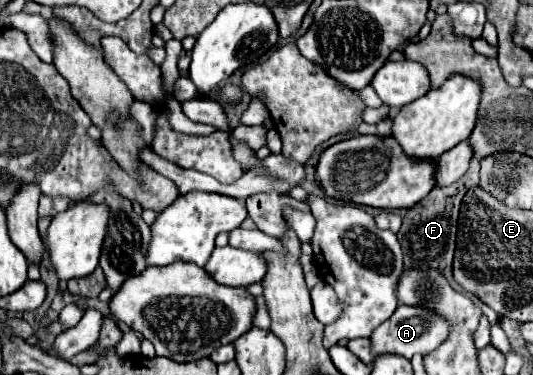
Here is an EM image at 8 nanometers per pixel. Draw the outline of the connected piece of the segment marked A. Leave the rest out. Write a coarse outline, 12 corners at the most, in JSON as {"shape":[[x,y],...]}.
{"shape":[[399,305],[371,333],[371,357],[427,355],[447,337],[439,315]]}

